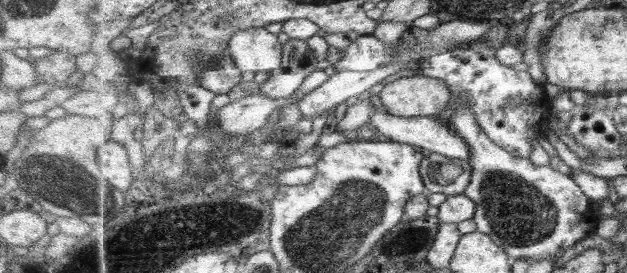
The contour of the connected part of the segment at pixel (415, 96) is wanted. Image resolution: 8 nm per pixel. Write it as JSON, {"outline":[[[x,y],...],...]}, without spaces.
{"outline":[[[415,75],[386,84],[377,96],[390,114],[418,118],[439,116],[449,108],[453,95],[447,83]]]}

